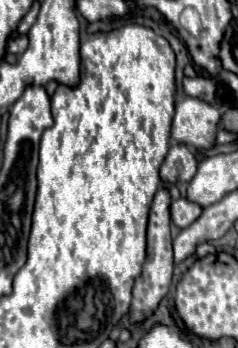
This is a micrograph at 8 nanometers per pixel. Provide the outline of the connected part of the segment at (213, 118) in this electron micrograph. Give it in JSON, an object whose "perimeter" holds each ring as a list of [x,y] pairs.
{"perimeter":[[[186,97],[176,103],[176,113],[172,119],[172,139],[188,145],[190,149],[212,147],[218,129],[220,113],[210,103]]]}

